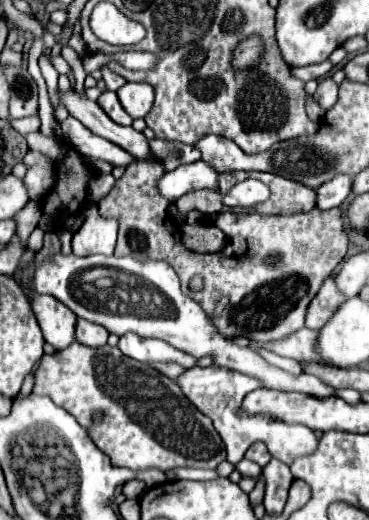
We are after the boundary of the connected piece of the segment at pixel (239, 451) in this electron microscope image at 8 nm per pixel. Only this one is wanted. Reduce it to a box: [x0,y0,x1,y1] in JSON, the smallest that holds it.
[178,365,318,465]

